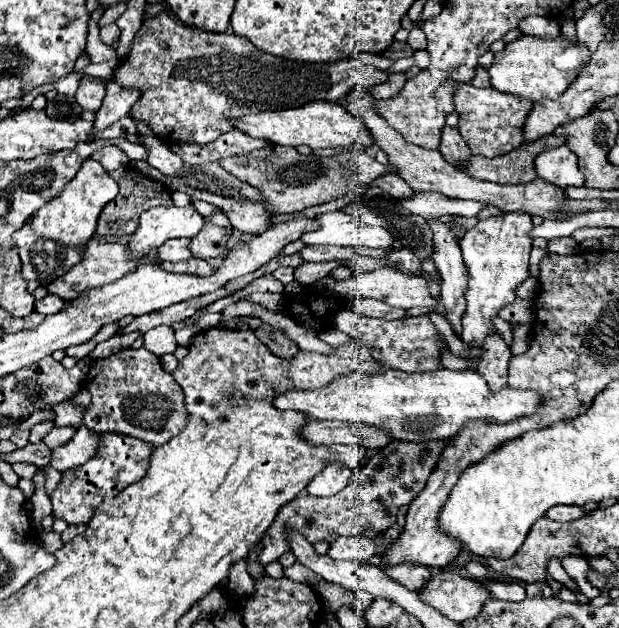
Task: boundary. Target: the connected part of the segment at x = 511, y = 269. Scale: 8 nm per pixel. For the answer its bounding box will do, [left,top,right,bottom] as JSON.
[459,212,533,346]

